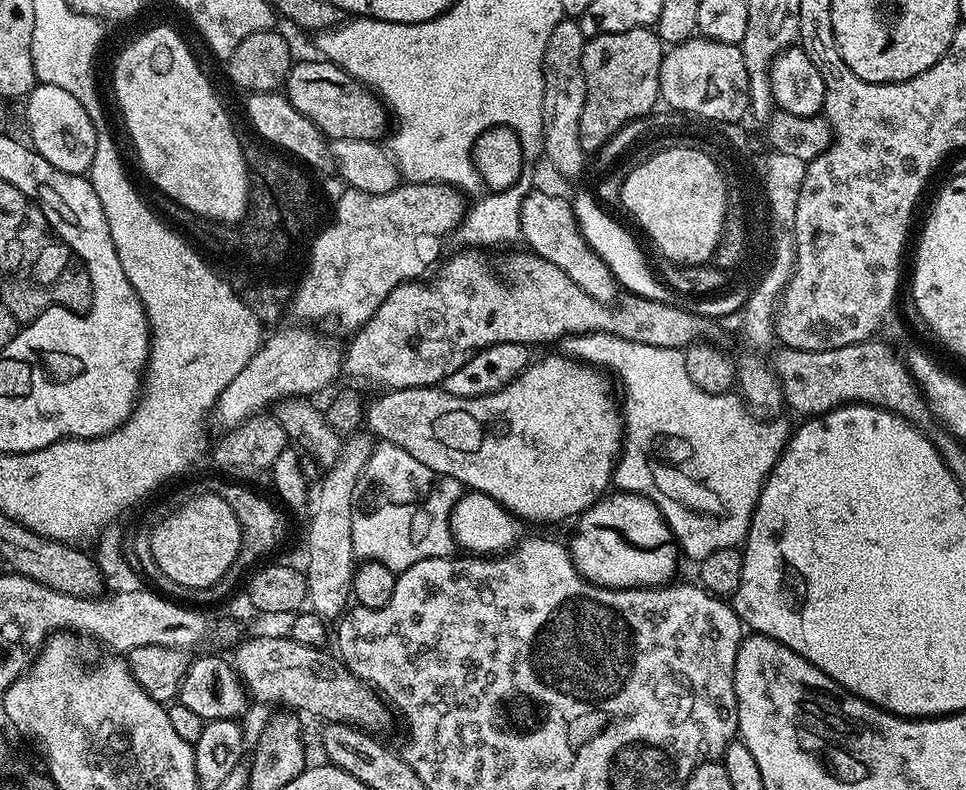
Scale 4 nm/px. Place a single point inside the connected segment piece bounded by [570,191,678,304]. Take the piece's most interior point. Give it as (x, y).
(625, 259)

